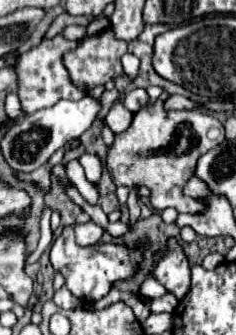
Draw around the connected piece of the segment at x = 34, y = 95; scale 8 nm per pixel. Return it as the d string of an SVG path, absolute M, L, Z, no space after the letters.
M56 35L54 39L44 39L40 45L18 55L18 59L16 59L16 65L18 65L18 97L22 103L24 115L32 115L34 111L38 111L46 105L54 105L58 99L78 101L84 95L90 95L90 91L80 89L70 81L70 75L62 63L62 57L68 51L74 51L76 47L78 47L76 41L68 41L62 35Z

